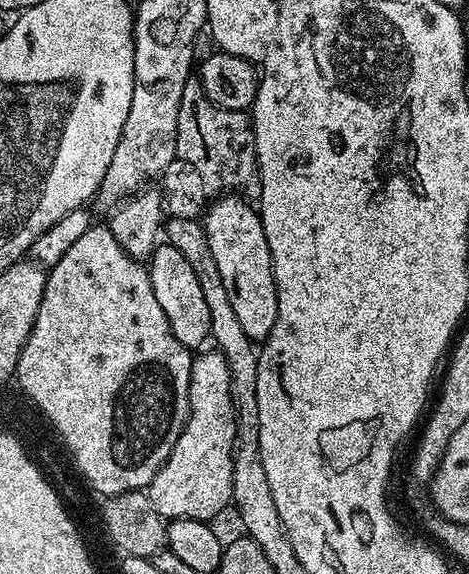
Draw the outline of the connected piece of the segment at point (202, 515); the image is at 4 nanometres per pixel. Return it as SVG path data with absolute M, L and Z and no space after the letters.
M224 353L194 356L189 384L189 417L172 442L171 455L148 487L151 507L162 519L212 522L233 500L233 446L237 444L237 412L231 399L231 375Z

